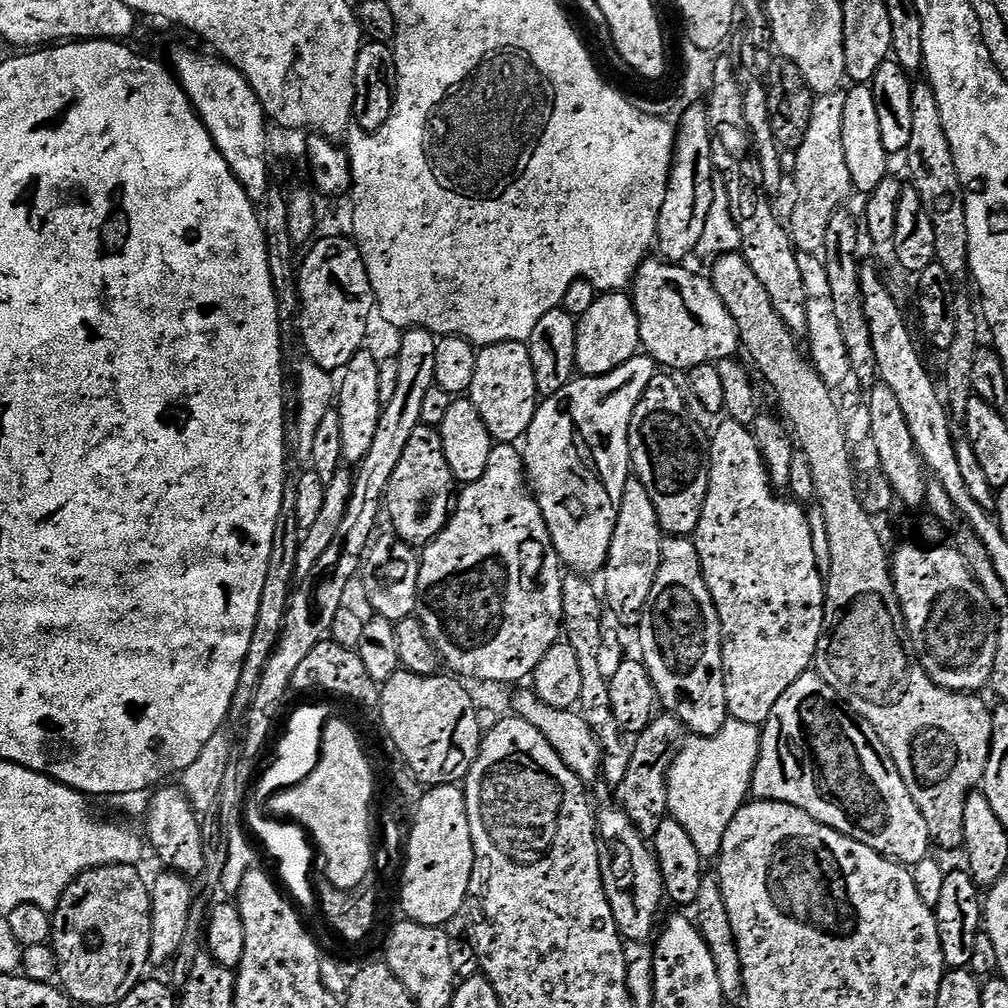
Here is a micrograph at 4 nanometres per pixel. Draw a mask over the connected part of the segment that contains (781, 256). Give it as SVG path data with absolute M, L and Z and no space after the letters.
M771 213L764 217L756 217L752 223L755 230L745 249L745 256L751 266L752 272L766 287L766 292L772 298L773 306L782 313L784 324L797 337L807 335L805 310L805 277L796 260L798 258L795 248L789 241L787 229L773 219Z

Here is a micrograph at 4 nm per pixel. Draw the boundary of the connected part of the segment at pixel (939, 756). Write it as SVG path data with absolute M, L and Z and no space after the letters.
M919 679L918 686L908 692L908 700L883 707L885 716L875 717L872 725L878 732L882 745L890 752L891 763L899 767L905 782L919 810L927 818L931 831L944 848L960 848L963 843L963 808L966 797L982 781L987 768L994 732L994 714L990 712L979 695L956 693L935 685L930 679Z

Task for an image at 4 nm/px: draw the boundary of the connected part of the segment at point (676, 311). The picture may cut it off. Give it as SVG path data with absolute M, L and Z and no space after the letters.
M645 259L630 283L630 304L638 325L639 347L652 356L657 365L665 364L664 368L668 370L674 370L676 360L680 360L680 332L684 332L684 324L688 324L688 312L684 312L680 296L668 288L668 284L672 284L672 272L668 272L671 265Z

